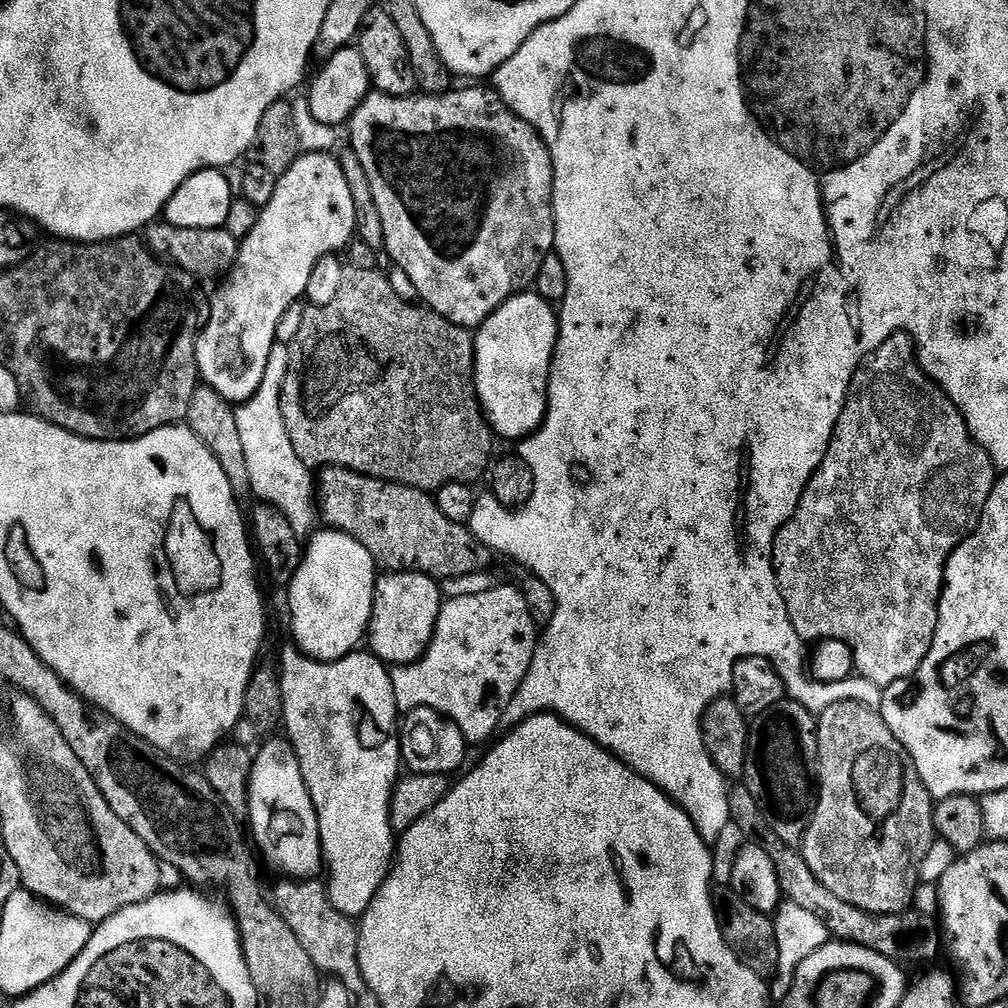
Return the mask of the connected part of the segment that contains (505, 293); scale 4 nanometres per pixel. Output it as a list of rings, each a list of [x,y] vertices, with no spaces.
[[[460,88],[457,92],[444,92],[441,96],[420,96],[421,94],[413,94],[410,96],[387,96],[381,92],[372,90],[363,102],[354,109],[351,119],[346,124],[348,136],[352,139],[350,151],[356,155],[358,162],[362,162],[362,170],[366,170],[366,178],[370,178],[370,190],[374,193],[374,202],[378,206],[378,214],[382,214],[382,234],[384,235],[383,251],[388,252],[388,256],[394,263],[400,267],[400,272],[406,279],[412,283],[412,288],[421,296],[419,299],[423,301],[427,307],[433,312],[437,312],[442,318],[446,318],[450,322],[454,322],[459,328],[475,330],[481,324],[486,322],[486,318],[490,318],[490,314],[498,306],[505,304],[511,296],[517,292],[531,289],[536,283],[536,275],[542,266],[542,262],[553,251],[556,242],[556,230],[552,227],[552,161],[549,158],[548,150],[540,143],[540,136],[533,132],[532,128],[522,118],[518,118],[513,112],[502,103],[499,96],[488,92],[484,88]]]

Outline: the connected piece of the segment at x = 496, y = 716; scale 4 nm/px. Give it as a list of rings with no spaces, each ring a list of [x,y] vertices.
[[[504,584],[501,588],[445,599],[424,656],[413,664],[401,664],[391,669],[397,709],[407,714],[415,708],[429,708],[454,722],[469,745],[487,745],[493,739],[492,731],[501,727],[500,719],[510,698],[514,698],[518,686],[522,686],[522,678],[526,678],[530,670],[537,639],[538,625],[530,618],[530,610],[526,610],[526,598],[522,598],[519,587]]]

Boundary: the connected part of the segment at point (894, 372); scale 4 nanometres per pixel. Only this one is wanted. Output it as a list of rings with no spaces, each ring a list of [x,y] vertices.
[[[904,332],[887,336],[854,374],[852,384],[848,388],[848,399],[844,401],[844,409],[838,418],[836,429],[832,432],[832,441],[828,443],[824,461],[808,479],[808,485],[800,495],[795,514],[780,527],[772,542],[772,568],[776,571],[776,585],[782,594],[782,602],[797,634],[806,642],[821,640],[846,642],[846,646],[850,646],[852,651],[855,671],[877,684],[881,690],[899,680],[911,681],[934,642],[940,609],[940,591],[944,589],[944,567],[948,565],[948,559],[952,557],[955,548],[970,533],[976,531],[980,515],[984,512],[997,479],[996,465],[973,440],[960,411],[920,371],[920,366],[914,359],[914,345],[911,338]]]

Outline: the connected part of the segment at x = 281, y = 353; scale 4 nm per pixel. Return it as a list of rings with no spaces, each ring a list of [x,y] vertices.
[[[276,343],[266,362],[266,374],[262,374],[258,390],[250,399],[243,401],[234,413],[238,435],[242,438],[242,454],[246,458],[246,474],[251,495],[256,495],[255,499],[259,503],[278,509],[288,519],[297,535],[304,538],[317,527],[315,524],[318,524],[318,505],[314,499],[313,473],[298,458],[298,454],[294,454],[294,442],[290,442],[290,434],[286,434],[286,426],[282,422],[280,395],[287,369],[288,349],[285,345]]]

